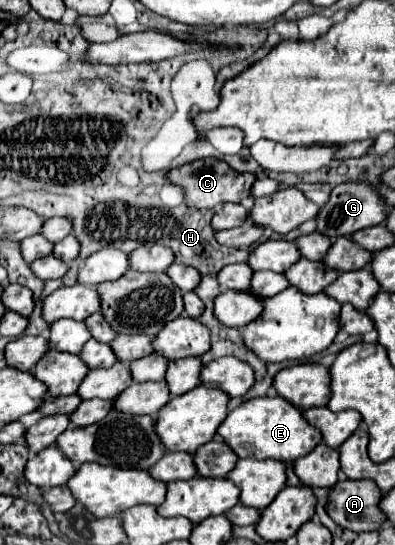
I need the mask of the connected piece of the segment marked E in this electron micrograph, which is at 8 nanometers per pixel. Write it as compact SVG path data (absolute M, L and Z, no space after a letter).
M259 397L243 401L239 407L229 411L217 433L237 453L237 457L277 461L295 461L311 453L311 449L315 449L315 445L321 441L319 429L311 427L303 419L301 409L295 409L283 397Z

